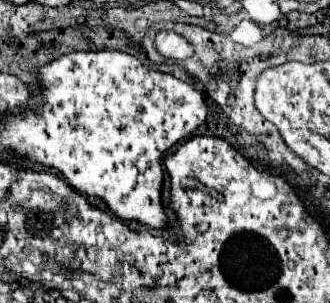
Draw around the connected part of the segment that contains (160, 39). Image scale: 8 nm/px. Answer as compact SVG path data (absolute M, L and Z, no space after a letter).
M161 31L155 39L157 49L161 55L169 57L169 59L185 59L189 55L193 55L193 47L189 41L185 41L181 35L173 33L173 31Z

